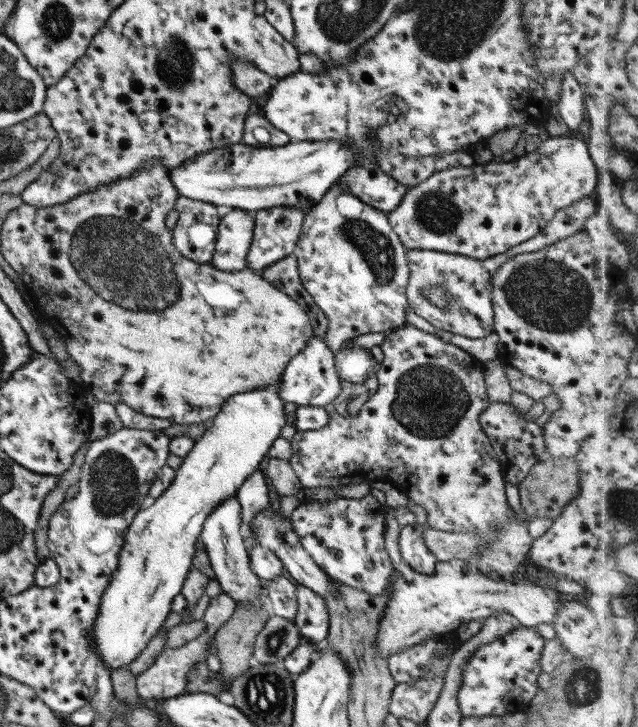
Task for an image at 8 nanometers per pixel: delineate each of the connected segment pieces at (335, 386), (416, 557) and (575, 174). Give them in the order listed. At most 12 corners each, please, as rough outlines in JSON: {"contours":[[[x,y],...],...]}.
{"contours":[[[307,339],[280,376],[278,397],[324,407],[339,394],[333,352]],[[401,526],[397,547],[401,560],[422,575],[438,560],[423,544],[425,528]],[[580,134],[433,172],[386,217],[481,260],[592,197]]]}

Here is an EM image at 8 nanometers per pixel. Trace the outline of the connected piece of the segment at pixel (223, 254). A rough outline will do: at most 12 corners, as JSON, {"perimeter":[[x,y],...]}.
{"perimeter":[[231,209],[219,219],[210,265],[246,268],[253,218]]}

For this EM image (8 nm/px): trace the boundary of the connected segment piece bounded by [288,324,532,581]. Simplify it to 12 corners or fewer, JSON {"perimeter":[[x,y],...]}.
{"perimeter":[[410,324],[377,390],[296,431],[303,488],[389,480],[515,578],[532,539],[479,415],[482,364]]}

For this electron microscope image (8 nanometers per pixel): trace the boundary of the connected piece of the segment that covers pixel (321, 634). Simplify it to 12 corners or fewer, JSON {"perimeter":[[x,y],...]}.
{"perimeter":[[296,584],[292,622],[311,643],[325,641],[328,610],[323,598]]}

